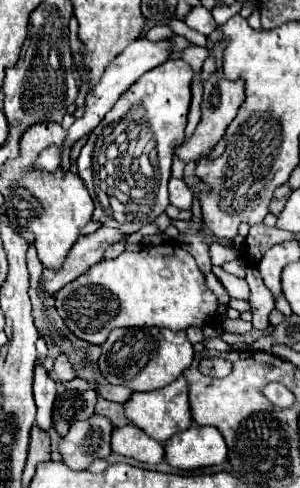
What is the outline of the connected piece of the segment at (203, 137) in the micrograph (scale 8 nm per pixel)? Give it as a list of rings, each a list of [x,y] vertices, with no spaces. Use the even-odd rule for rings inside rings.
[[[210,75],[210,79],[208,79],[206,85],[204,85],[204,101],[202,101],[202,107],[200,107],[200,109],[202,109],[200,123],[196,125],[192,137],[184,139],[184,141],[176,147],[174,155],[176,155],[178,159],[182,159],[184,163],[188,163],[188,161],[198,161],[200,157],[206,157],[206,155],[212,151],[212,147],[222,139],[226,127],[228,127],[230,121],[236,117],[238,107],[242,105],[242,101],[244,101],[244,83],[242,83],[242,81],[226,81],[226,79],[218,77],[218,75]]]

